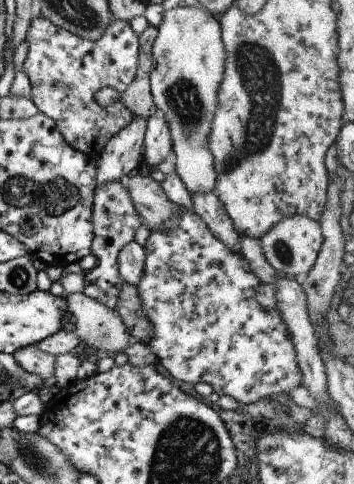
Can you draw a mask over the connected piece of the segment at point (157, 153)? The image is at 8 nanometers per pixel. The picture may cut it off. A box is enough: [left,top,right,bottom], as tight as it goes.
[141,114,171,167]

